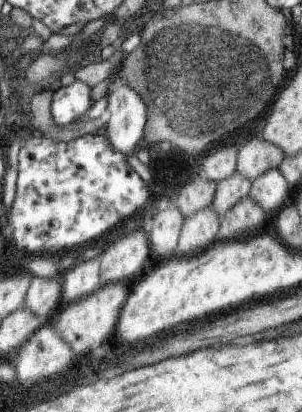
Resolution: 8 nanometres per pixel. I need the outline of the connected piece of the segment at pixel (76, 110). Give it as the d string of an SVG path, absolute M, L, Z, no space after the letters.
M77 80L71 86L62 86L54 94L52 113L56 123L67 126L71 122L75 122L77 118L85 116L91 106L93 106L93 90Z

